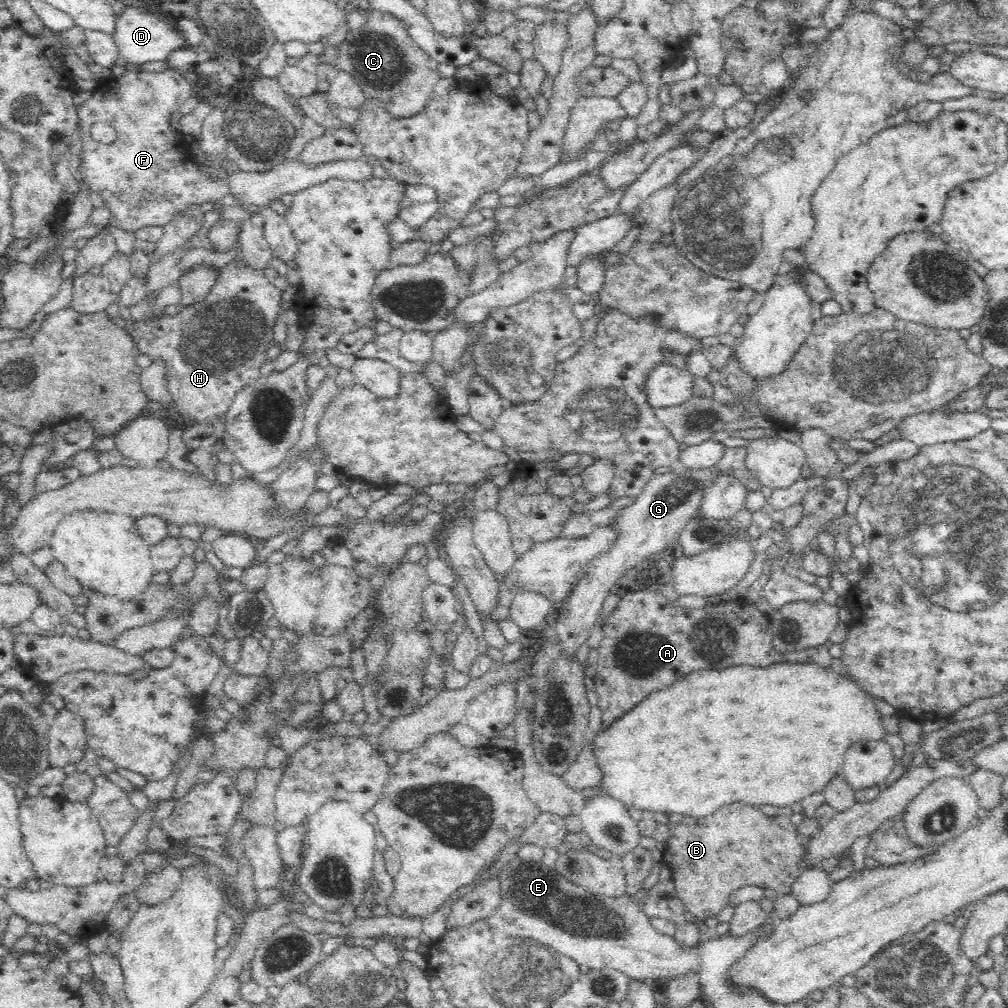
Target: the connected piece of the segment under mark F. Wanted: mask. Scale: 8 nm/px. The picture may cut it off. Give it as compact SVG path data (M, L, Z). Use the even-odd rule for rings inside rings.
M174 69L158 70L158 72L147 72L147 71L125 71L122 76L114 77L111 76L108 79L99 81L99 88L92 92L92 97L87 102L80 106L77 110L77 116L79 122L84 126L84 137L81 142L83 143L83 172L84 177L90 184L92 192L102 197L105 201L105 206L108 206L112 211L112 216L109 220L110 223L124 227L128 231L134 232L138 227L149 224L160 224L165 225L169 222L176 221L182 214L186 214L190 208L196 207L197 205L208 207L210 206L210 200L220 200L224 196L228 195L228 187L226 187L226 180L210 180L206 178L206 174L203 174L198 168L188 161L188 153L186 152L184 138L178 134L176 130L170 128L170 117L172 114L178 112L178 109L192 96L190 93L192 84L188 83L182 75L180 75ZM98 122L108 123L116 129L116 141L112 144L101 144L95 143L91 138L91 128Z

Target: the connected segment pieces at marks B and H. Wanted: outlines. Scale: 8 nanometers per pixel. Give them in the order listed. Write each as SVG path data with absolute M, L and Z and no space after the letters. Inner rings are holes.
M734 802L700 820L682 818L676 822L678 818L672 814L667 816L669 837L662 843L662 859L672 872L671 879L685 911L698 920L715 917L729 905L728 896L737 888L758 886L775 890L778 896L785 895L804 870L815 868L808 852L812 835L802 834L786 810L768 816L750 804Z
M234 258L232 262L224 265L221 268L220 274L216 277L216 282L211 286L208 294L205 296L204 300L192 304L192 306L184 307L176 315L165 315L154 322L154 324L144 324L139 321L130 321L128 326L128 333L131 338L137 344L139 351L142 354L147 354L150 358L164 357L166 358L166 363L168 363L168 388L171 393L173 404L177 406L178 411L182 416L187 417L191 420L191 423L196 423L200 421L212 421L216 416L220 415L223 418L223 414L228 410L228 405L234 401L236 394L240 392L241 388L248 383L251 383L257 376L260 376L260 367L266 359L266 350L274 338L274 332L272 327L275 324L275 319L278 316L278 310L280 310L280 295L282 291L275 287L273 283L270 282L270 278L266 277L264 273L264 268L254 267L247 263L245 258Z

